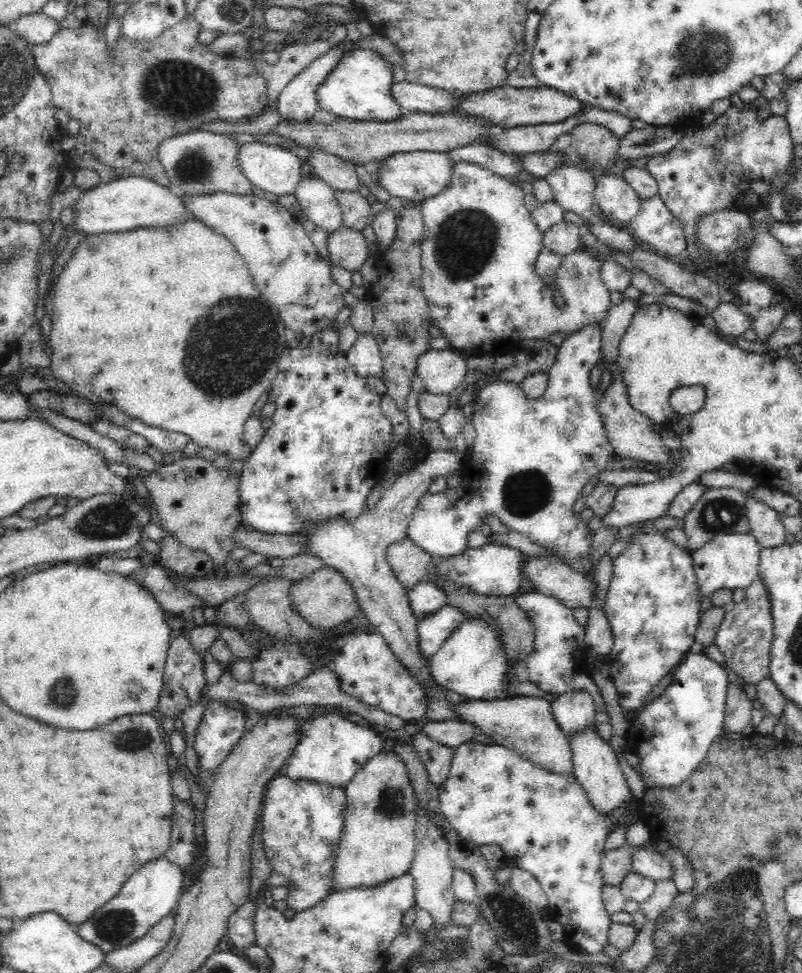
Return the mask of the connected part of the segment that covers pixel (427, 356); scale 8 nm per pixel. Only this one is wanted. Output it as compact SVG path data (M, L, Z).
M430 349L418 358L416 374L430 394L448 395L463 385L468 374L466 356L456 350Z

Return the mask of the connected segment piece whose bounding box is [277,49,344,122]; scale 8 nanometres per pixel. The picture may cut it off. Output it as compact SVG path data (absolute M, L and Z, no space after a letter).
M328 50L301 70L277 96L277 112L280 119L308 121L319 113L314 100L316 87L330 72L331 66L344 51Z

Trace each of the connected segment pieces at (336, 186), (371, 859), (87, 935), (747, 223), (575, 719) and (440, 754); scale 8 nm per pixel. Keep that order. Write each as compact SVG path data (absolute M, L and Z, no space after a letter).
M321 150L310 151L312 151L311 159L305 161L308 171L320 176L335 192L360 193L360 176L358 176L358 172L356 171L357 166L354 163L344 161L332 154L326 154Z
M381 750L366 761L344 788L348 801L345 821L337 846L337 855L331 868L331 881L327 896L338 894L350 888L372 888L386 881L394 880L410 873L415 855L417 802L406 765L394 751Z
M168 857L154 860L150 864L144 864L138 872L134 872L118 896L104 904L90 920L84 924L78 924L74 930L82 940L93 944L102 954L110 954L118 948L124 948L132 944L135 940L140 940L146 936L150 929L156 927L163 919L166 918L176 908L179 896L183 891L182 878L184 872L174 864Z
M730 210L703 217L696 228L701 246L717 256L733 249L738 238L744 236L752 227L751 216Z
M586 692L554 696L549 703L558 729L566 736L580 735L595 725L596 710L592 697Z
M421 732L413 736L413 747L424 763L432 784L442 789L450 778L454 748L446 748Z

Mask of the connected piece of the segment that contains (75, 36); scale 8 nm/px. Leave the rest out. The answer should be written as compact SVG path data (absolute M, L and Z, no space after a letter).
M187 14L182 22L169 28L162 34L162 36L158 36L154 41L142 42L142 44L129 44L129 42L123 42L123 40L119 40L118 38L118 46L115 47L114 52L115 57L118 59L118 63L115 67L108 61L104 31L98 28L92 28L89 24L84 26L84 28L78 28L76 30L62 27L54 32L52 38L46 44L36 45L33 48L33 59L37 64L38 72L43 75L50 85L53 94L52 104L56 108L68 111L72 118L77 118L79 120L81 129L79 130L77 137L75 137L75 145L72 149L66 152L67 158L71 160L71 164L74 166L74 170L84 169L83 164L81 164L82 158L84 158L86 154L91 154L96 158L96 162L100 162L100 164L104 164L106 168L114 170L115 179L142 176L150 181L157 182L158 185L171 187L171 181L167 179L166 172L157 155L158 143L161 143L162 140L166 140L171 136L185 133L190 130L190 128L194 130L201 122L221 118L223 121L232 123L256 114L264 108L267 103L268 87L266 77L261 73L261 69L258 69L256 64L250 61L249 58L241 59L240 57L235 56L218 55L207 49L207 47L198 45L198 43L196 43L196 36L199 33L199 30L199 24L196 22L196 19L193 15Z

